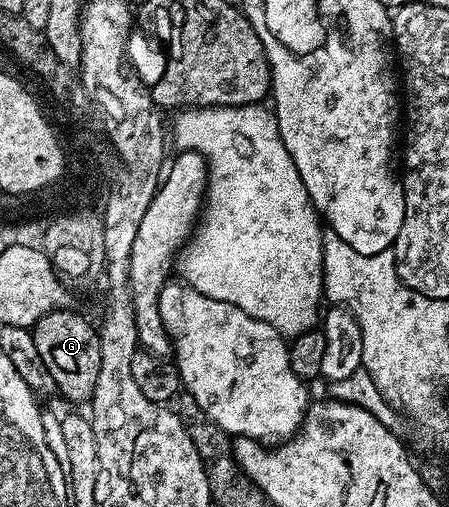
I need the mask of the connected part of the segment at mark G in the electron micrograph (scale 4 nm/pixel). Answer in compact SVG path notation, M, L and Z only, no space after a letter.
M58 310L39 318L31 331L34 342L47 370L55 380L57 392L65 395L73 404L92 401L95 382L99 378L98 329L93 328L77 312Z

